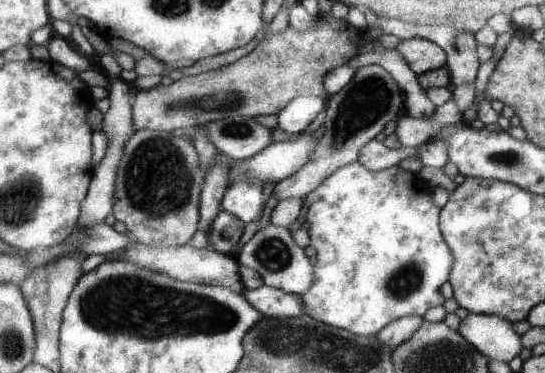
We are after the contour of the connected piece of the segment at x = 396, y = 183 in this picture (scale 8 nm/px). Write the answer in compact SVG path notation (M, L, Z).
M358 160L350 162L332 172L325 180L322 180L307 196L303 198L309 203L306 214L306 224L310 234L310 245L316 248L314 279L308 291L302 294L304 314L322 322L323 324L348 330L359 336L375 336L387 324L393 323L399 317L405 315L419 315L420 317L433 306L443 306L441 296L441 284L447 282L449 272L453 270L454 255L450 245L446 243L442 230L439 230L439 207L431 202L431 190L429 186L421 182L419 174L401 169L399 165L383 169L382 171L371 171L365 168Z

